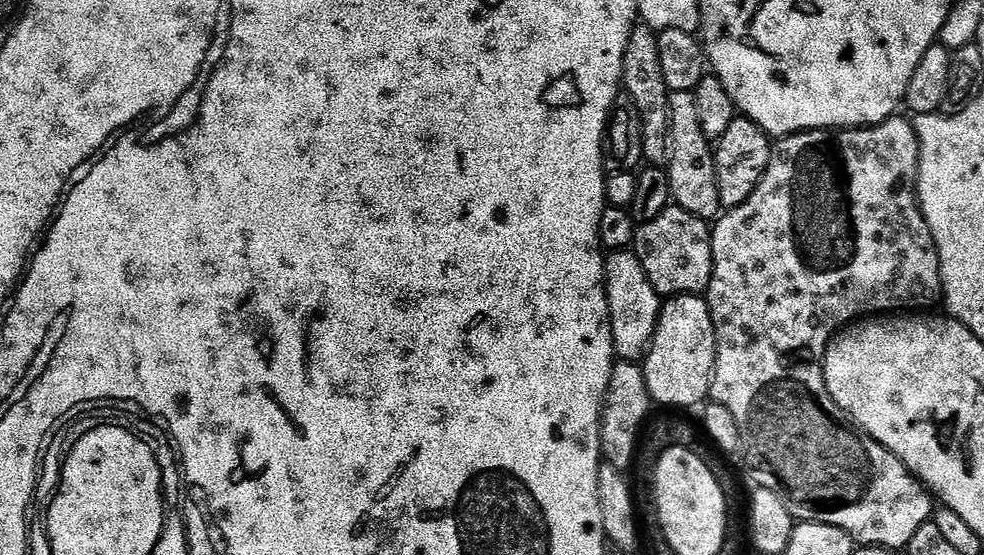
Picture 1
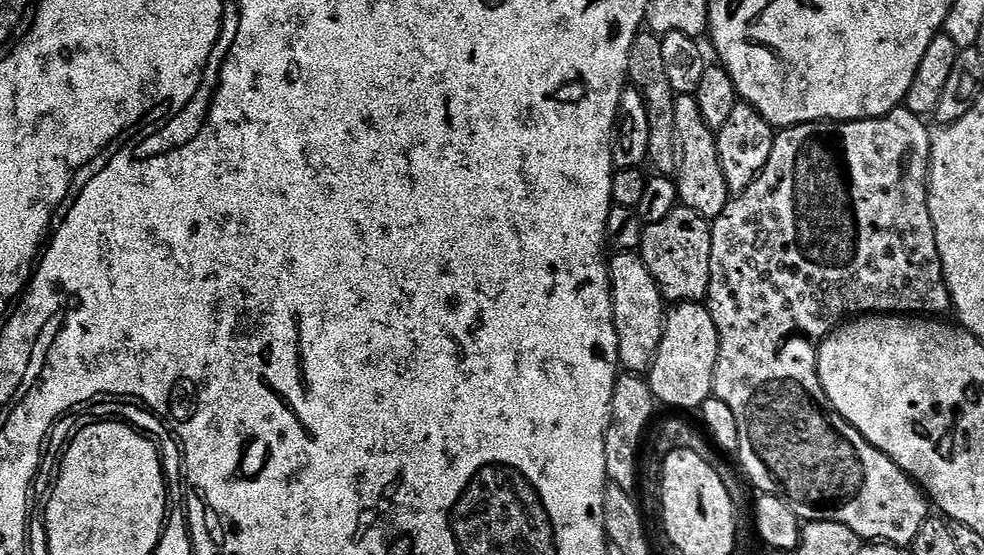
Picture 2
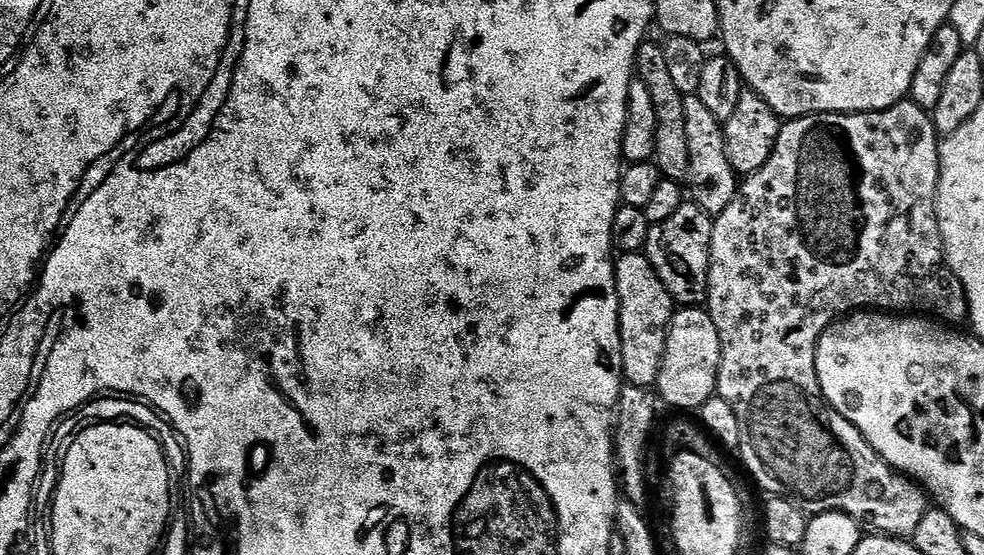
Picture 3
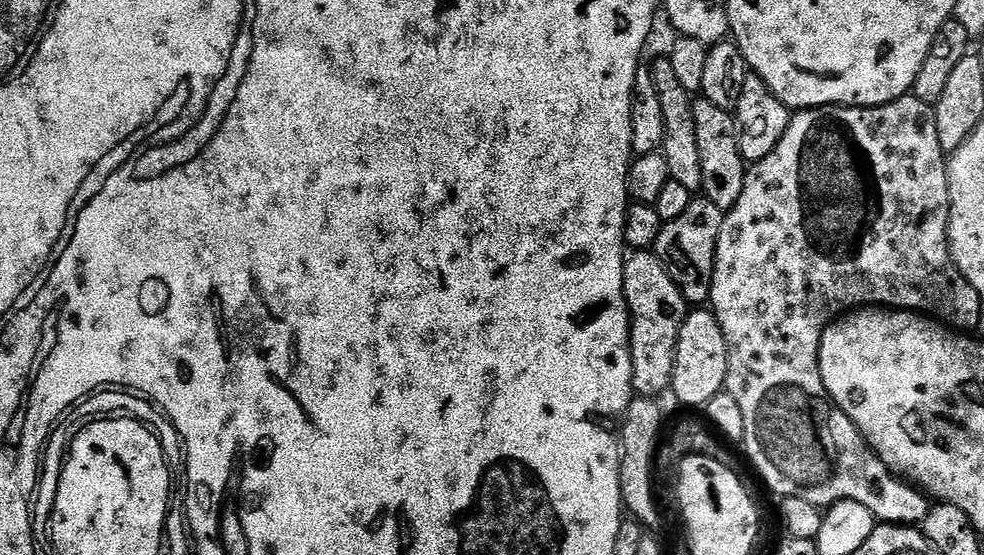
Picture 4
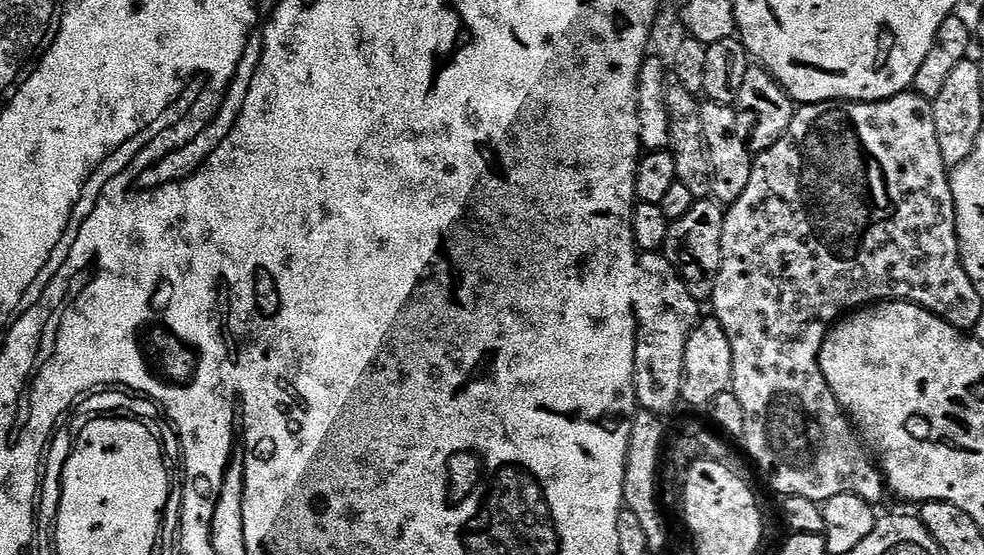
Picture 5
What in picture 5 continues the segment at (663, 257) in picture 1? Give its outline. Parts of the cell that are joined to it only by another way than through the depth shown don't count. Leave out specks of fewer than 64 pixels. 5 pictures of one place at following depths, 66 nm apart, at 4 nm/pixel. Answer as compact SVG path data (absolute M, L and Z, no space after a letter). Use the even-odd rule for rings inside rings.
M700 198L690 206L690 210L686 210L686 214L682 214L682 218L673 220L668 225L662 255L668 259L670 266L674 266L686 290L690 290L692 297L701 302L711 301L714 286L718 282L725 211L725 205L717 204L711 198Z

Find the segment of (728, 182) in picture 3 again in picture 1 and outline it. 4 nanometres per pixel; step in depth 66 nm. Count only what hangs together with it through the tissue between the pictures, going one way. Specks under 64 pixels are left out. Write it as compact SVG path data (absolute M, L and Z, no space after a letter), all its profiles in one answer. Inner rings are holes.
M669 92L668 113L670 126L670 159L666 171L670 178L671 203L694 214L699 220L715 221L721 215L716 177L716 153L713 141L702 134L702 121L698 119L698 102L695 92Z

